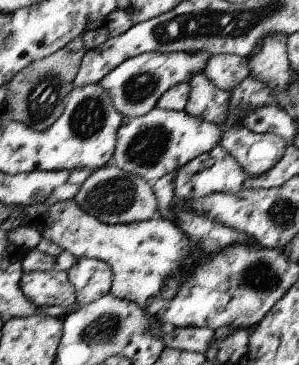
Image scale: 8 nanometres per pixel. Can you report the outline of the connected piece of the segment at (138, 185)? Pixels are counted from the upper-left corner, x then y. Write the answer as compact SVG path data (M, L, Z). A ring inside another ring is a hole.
M115 165L95 170L83 182L73 199L84 212L90 213L106 224L140 222L158 215L157 199L153 194L152 183Z

